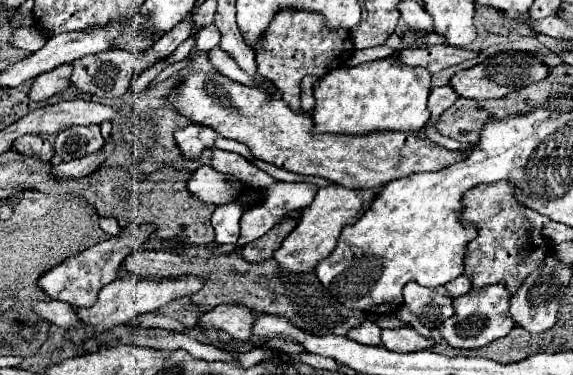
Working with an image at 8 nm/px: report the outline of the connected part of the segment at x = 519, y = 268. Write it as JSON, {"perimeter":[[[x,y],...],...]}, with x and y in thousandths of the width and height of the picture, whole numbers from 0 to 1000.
{"perimeter":[[[866,483],[817,504],[817,515],[806,525],[803,584],[810,595],[831,600],[834,611],[827,643],[813,653],[810,680],[810,733],[820,739],[827,776],[880,749],[883,771],[894,787],[908,771],[921,728],[942,717],[942,707],[949,707],[949,691],[963,675],[956,664],[963,653],[946,621],[949,600],[960,595],[960,584],[946,579],[932,557],[908,547],[908,536],[901,536],[901,499],[890,493],[890,483]]]}

